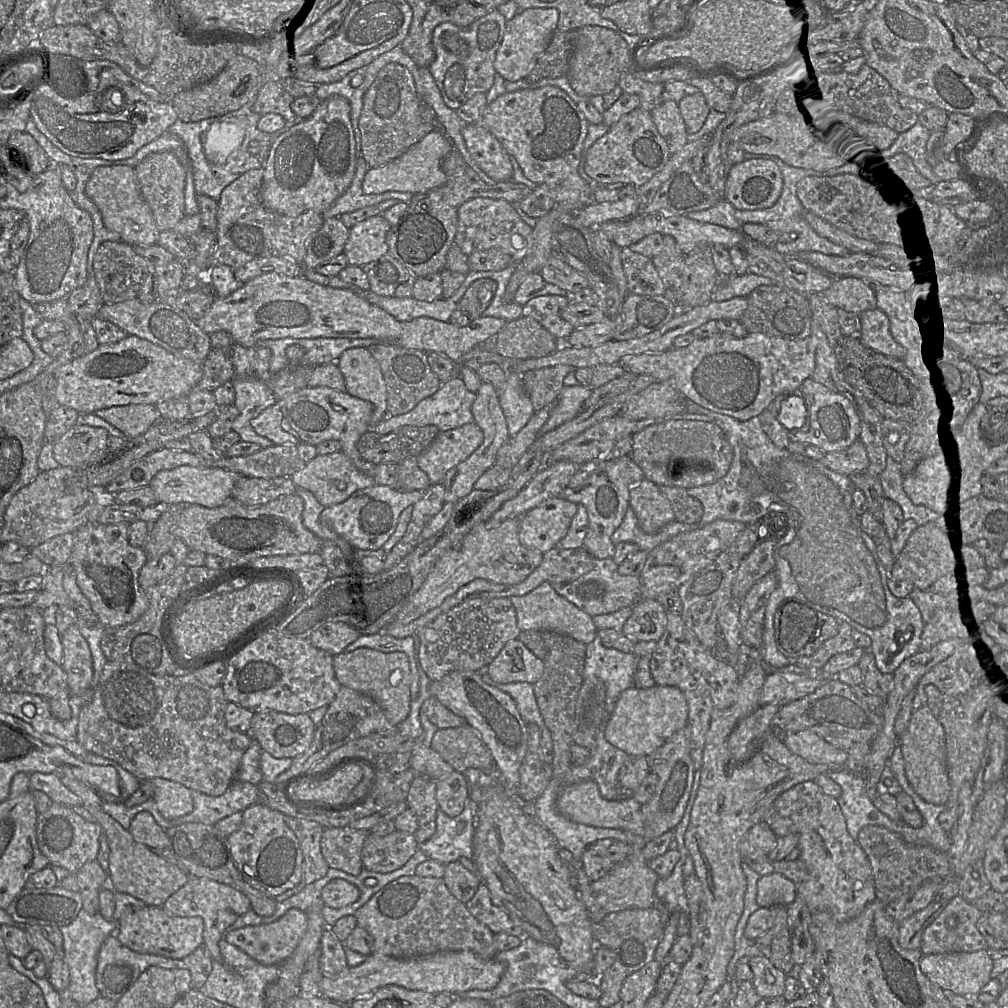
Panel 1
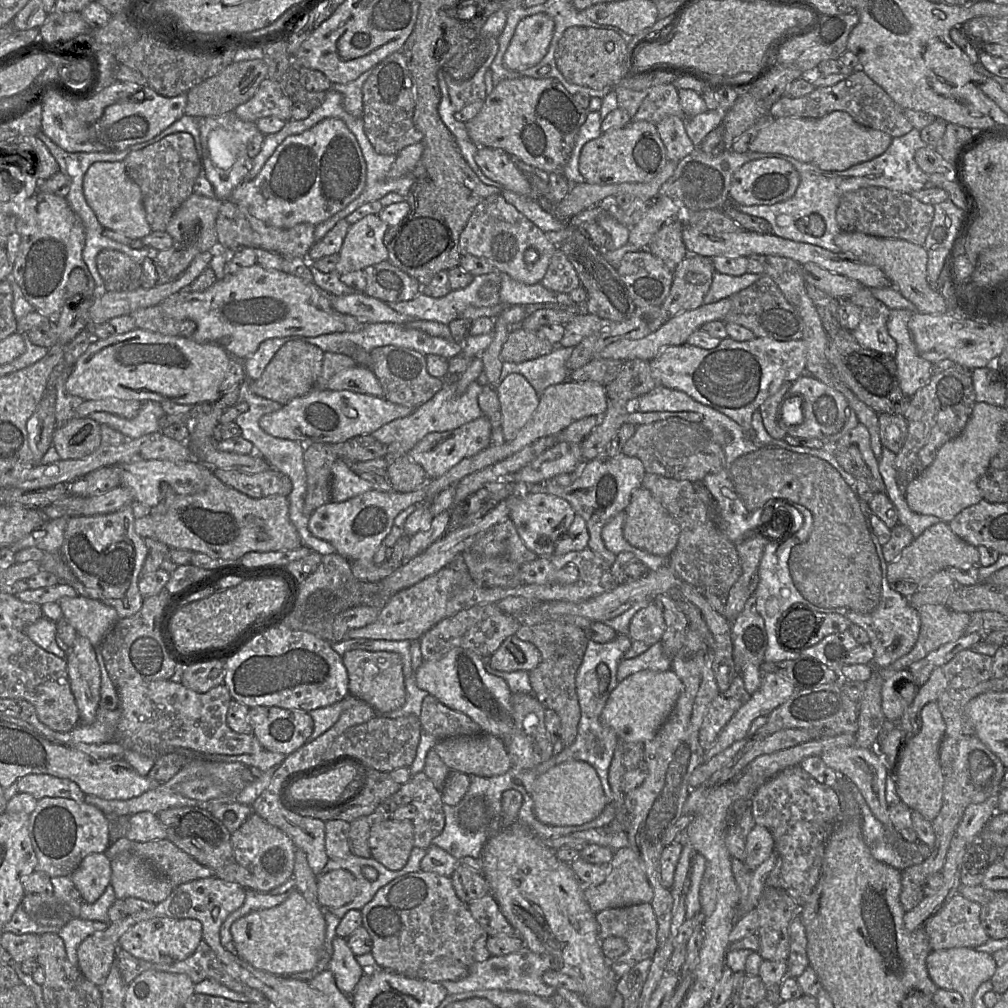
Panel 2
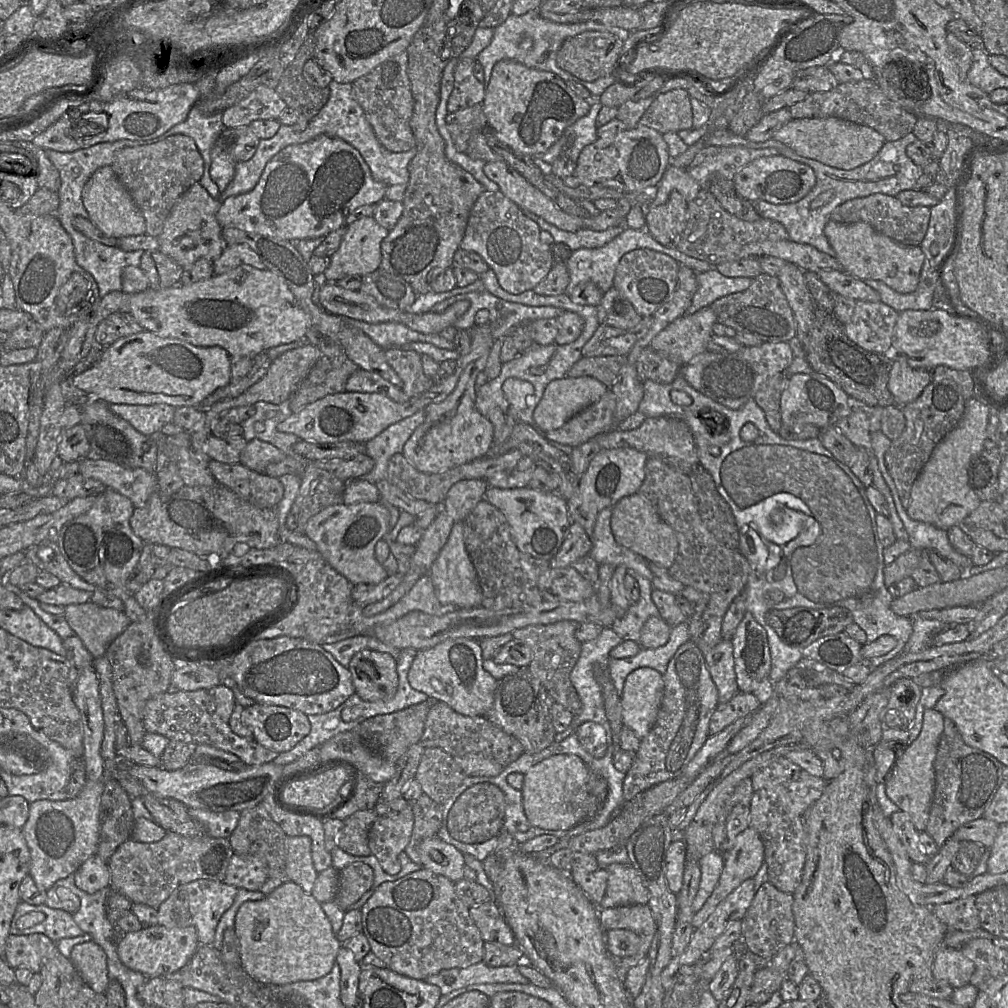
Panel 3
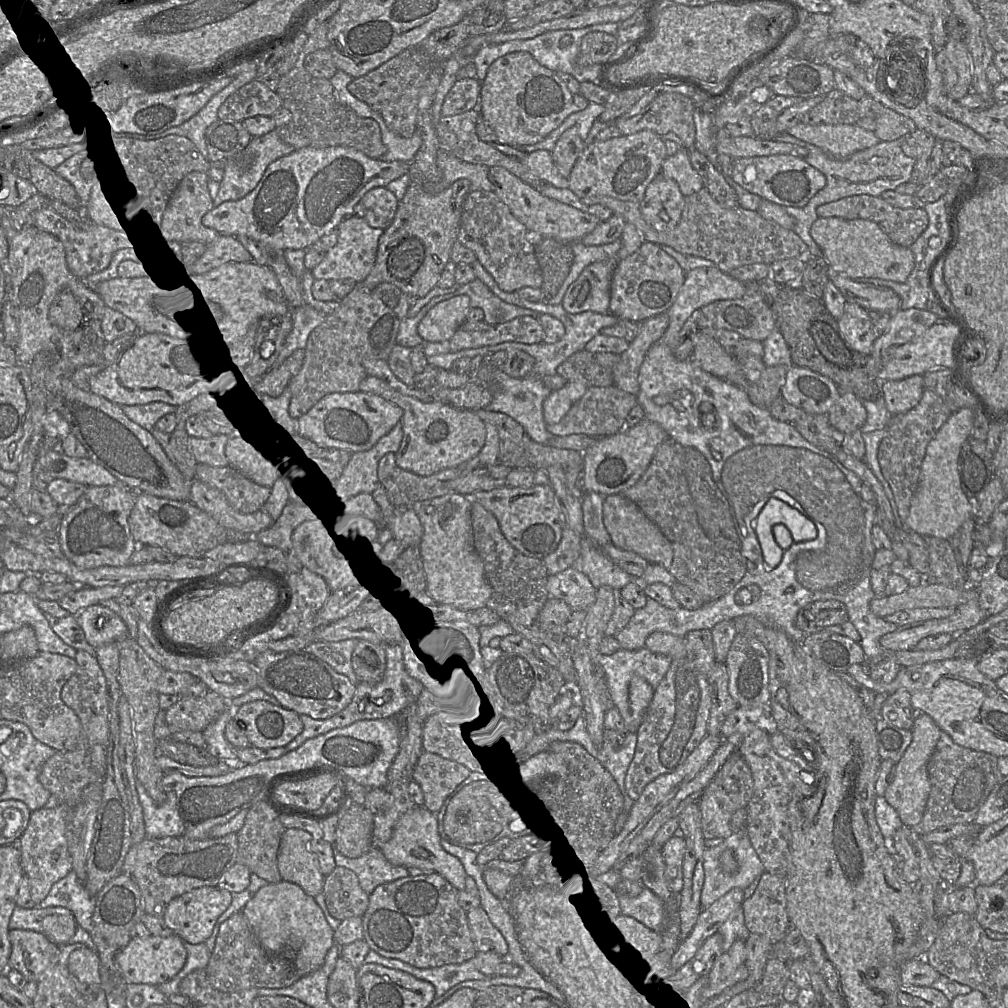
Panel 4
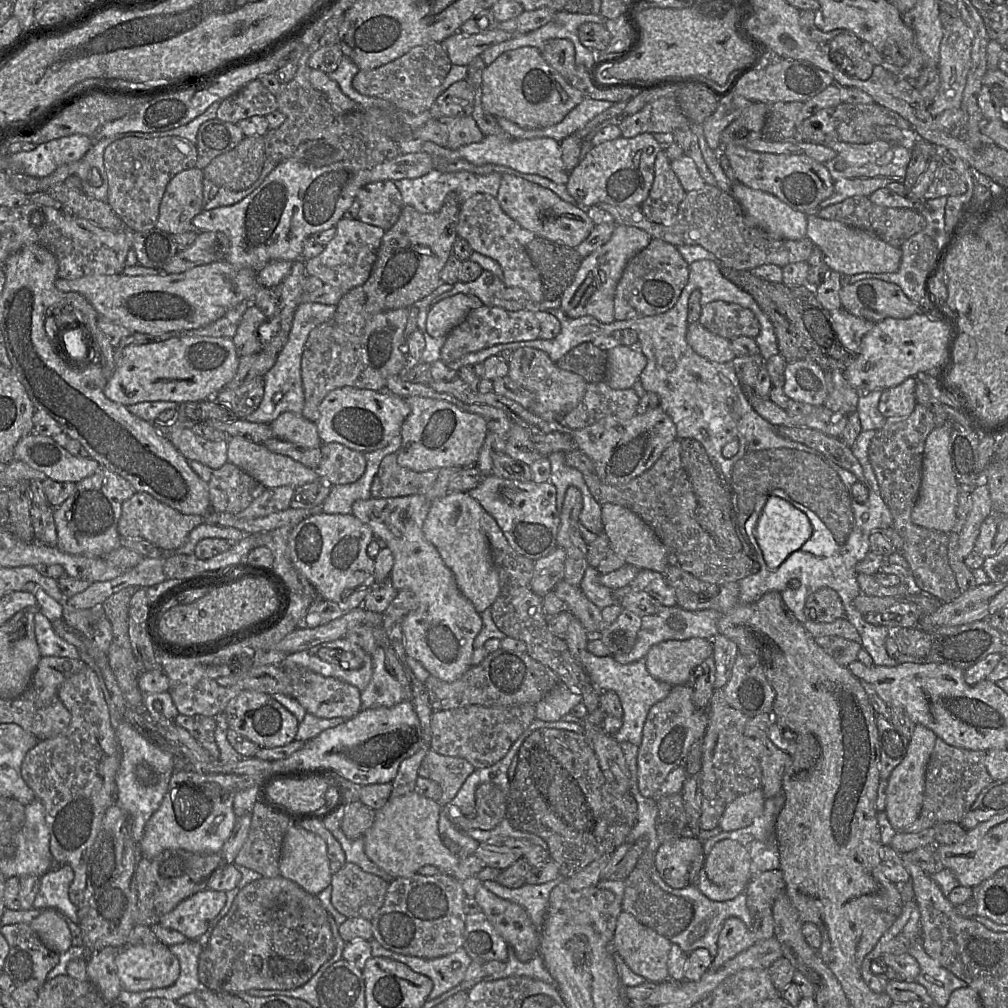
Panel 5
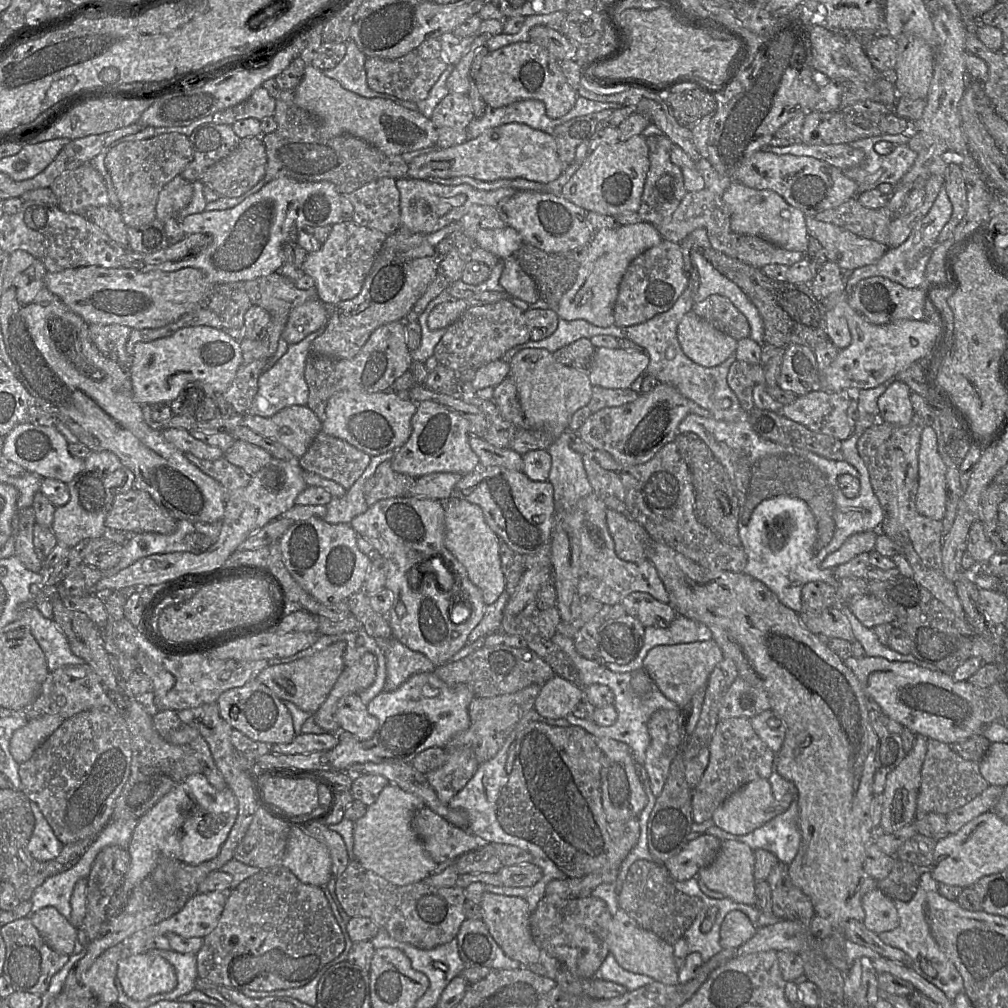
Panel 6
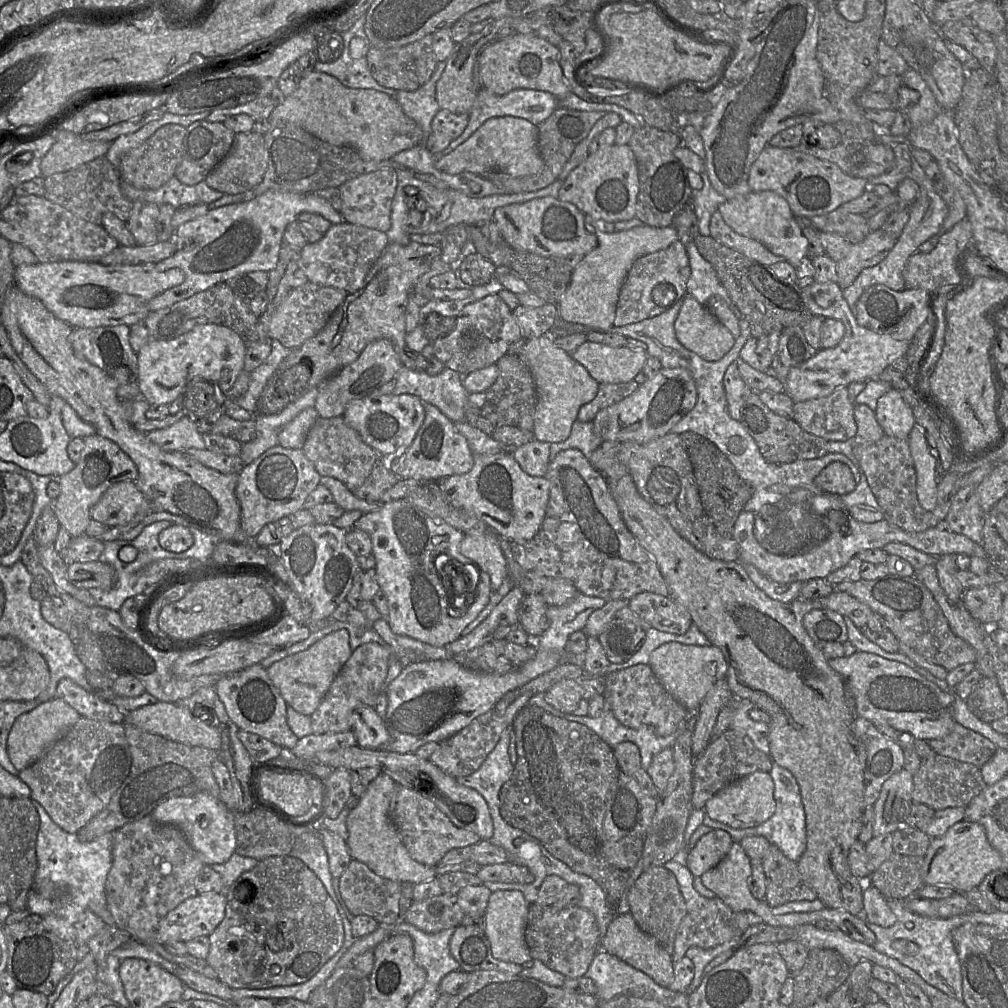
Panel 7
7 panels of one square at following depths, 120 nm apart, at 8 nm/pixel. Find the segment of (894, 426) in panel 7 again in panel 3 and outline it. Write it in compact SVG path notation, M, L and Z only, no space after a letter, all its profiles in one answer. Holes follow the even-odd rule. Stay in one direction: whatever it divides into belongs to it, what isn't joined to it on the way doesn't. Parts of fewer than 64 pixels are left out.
M894 356L888 389L893 395L895 405L904 406L913 402L930 382L931 376L927 369L913 368L904 356Z

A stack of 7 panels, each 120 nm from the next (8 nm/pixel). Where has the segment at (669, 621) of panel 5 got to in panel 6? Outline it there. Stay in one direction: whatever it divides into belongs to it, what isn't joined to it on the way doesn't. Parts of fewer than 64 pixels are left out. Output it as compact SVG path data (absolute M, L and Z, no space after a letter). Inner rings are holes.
M678 614L666 628L645 627L644 643L632 661L627 664L610 663L606 665L613 672L632 672L643 668L643 661L647 653L658 645L675 645L710 639L712 639L712 632L705 624Z

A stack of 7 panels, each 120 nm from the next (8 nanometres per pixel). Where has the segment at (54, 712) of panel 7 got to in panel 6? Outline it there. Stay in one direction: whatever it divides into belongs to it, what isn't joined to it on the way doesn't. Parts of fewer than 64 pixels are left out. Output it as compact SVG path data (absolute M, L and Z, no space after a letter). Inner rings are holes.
M57 714L42 715L27 721L16 729L10 739L9 749L14 760L21 764L27 761L36 748L64 721Z

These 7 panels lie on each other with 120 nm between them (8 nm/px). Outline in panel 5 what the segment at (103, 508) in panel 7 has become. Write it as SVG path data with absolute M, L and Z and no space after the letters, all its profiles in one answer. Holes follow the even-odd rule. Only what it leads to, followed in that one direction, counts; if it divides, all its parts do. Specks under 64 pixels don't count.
M135 492L131 498L123 502L117 528L120 536L141 538L163 552L173 553L184 545L190 532L203 523L205 523L203 516L183 514L147 492Z

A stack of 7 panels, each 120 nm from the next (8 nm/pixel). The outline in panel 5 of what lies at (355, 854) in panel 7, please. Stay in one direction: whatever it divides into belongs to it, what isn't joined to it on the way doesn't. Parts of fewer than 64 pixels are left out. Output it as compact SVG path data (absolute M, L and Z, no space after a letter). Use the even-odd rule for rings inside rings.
M417 791L399 797L390 797L382 808L376 810L373 825L363 836L367 857L394 879L417 874L426 865L437 867L443 874L452 874L459 863L459 858L444 845L439 835L440 813L441 807L436 801Z

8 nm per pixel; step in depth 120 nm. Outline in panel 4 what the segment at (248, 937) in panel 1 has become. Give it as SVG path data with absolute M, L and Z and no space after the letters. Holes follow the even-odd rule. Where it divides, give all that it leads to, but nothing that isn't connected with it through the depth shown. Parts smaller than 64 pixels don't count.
M282 880L269 883L253 894L241 910L259 944L266 951L293 950L300 975L318 970L335 944L334 930L316 903L298 884Z

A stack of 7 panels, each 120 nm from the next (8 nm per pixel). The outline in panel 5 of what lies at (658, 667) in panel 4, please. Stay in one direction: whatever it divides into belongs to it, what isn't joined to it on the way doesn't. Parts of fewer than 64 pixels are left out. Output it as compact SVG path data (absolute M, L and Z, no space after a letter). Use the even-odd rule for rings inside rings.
M586 649L580 654L580 663L600 691L614 691L620 698L623 724L613 735L614 739L619 743L630 742L639 747L649 710L654 704L668 696L672 686L653 677L647 670L645 659L621 664L611 655L598 657Z

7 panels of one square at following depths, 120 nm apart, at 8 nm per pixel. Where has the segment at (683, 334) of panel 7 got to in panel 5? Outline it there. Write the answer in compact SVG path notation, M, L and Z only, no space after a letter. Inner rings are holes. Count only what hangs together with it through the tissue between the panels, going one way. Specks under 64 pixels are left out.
M699 321L688 324L686 340L697 354L712 362L728 363L736 357L730 340L708 331Z

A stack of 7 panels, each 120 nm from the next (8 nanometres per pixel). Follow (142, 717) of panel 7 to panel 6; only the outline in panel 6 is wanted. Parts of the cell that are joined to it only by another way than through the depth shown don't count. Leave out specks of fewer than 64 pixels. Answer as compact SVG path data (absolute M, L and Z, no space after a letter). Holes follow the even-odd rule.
M171 709L156 712L152 716L152 725L166 741L175 745L189 744L200 735L197 728L183 723L177 711Z

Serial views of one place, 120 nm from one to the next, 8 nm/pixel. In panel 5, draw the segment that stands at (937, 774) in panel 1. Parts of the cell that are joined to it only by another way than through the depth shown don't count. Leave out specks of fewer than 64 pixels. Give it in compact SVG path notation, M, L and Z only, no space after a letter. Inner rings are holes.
M916 724L903 760L892 770L888 778L885 813L897 832L902 832L906 827L913 824L920 815L924 797L926 768L936 739L937 735L931 729L922 724Z

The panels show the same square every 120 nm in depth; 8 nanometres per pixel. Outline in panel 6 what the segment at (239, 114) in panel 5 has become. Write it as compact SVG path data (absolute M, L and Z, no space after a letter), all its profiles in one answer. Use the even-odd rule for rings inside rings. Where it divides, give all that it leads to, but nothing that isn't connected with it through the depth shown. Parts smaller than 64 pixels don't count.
M260 86L245 101L213 114L212 122L232 126L234 122L246 118L256 118L261 121L265 117L273 116L275 107L275 98L267 89Z

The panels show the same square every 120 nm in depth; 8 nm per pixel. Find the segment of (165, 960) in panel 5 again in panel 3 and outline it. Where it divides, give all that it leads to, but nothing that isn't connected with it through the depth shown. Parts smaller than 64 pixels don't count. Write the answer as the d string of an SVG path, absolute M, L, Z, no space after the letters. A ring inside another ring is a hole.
M157 924L144 926L136 932L121 934L117 941L117 953L126 967L153 978L164 977L181 969L193 956L198 946L195 927L167 928Z

